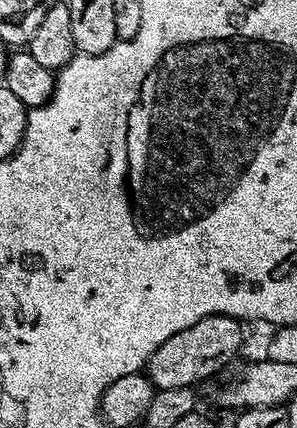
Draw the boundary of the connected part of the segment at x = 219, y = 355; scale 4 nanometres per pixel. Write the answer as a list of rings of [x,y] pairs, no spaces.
[[[217,315],[194,323],[194,327],[186,327],[186,331],[178,331],[178,335],[166,339],[166,343],[162,343],[162,347],[150,355],[146,366],[147,377],[157,390],[199,386],[199,381],[214,376],[239,351],[240,344],[244,341],[240,325],[237,318]]]

